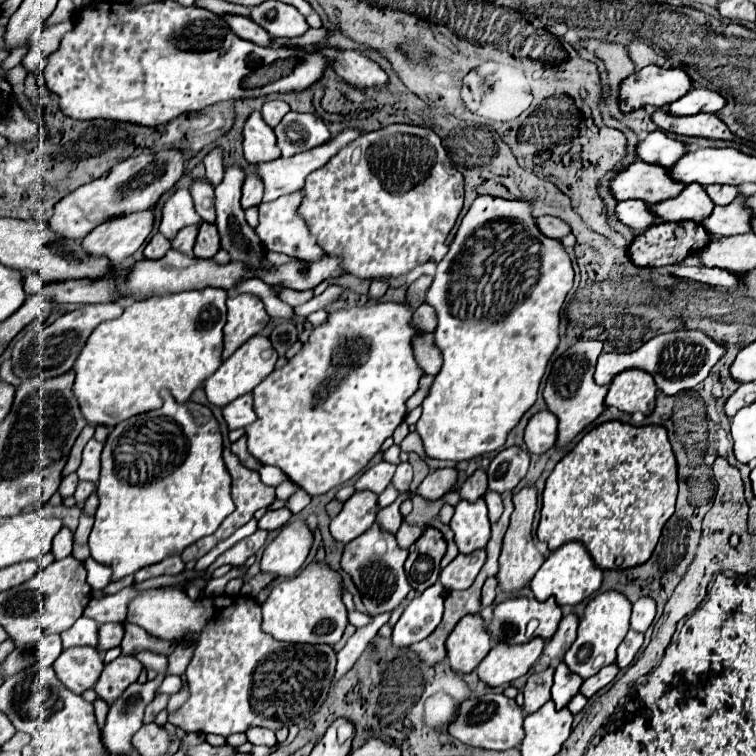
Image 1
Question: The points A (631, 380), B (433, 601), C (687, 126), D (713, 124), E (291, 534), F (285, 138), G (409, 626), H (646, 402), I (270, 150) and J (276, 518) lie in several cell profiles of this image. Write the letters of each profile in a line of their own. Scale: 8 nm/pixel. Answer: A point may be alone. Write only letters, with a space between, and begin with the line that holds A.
A H
B G
C D
E
F
I
J

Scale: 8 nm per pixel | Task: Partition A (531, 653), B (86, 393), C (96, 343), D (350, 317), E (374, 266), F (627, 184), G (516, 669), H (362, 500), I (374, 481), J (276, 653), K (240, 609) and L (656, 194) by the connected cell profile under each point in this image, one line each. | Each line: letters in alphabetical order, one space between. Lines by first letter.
A G
B C
D
E
F L
H
I
J K

